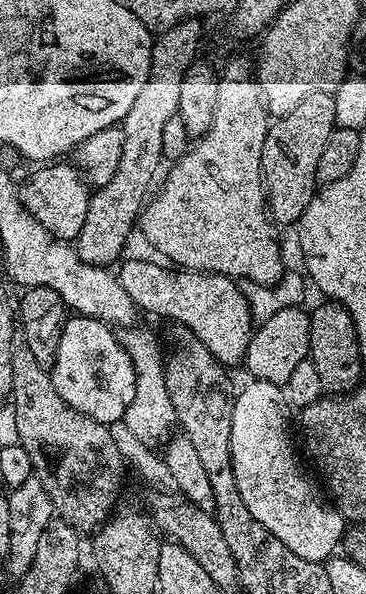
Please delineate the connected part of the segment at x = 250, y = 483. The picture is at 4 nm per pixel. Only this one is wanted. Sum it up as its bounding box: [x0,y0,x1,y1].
[230,381,344,563]

